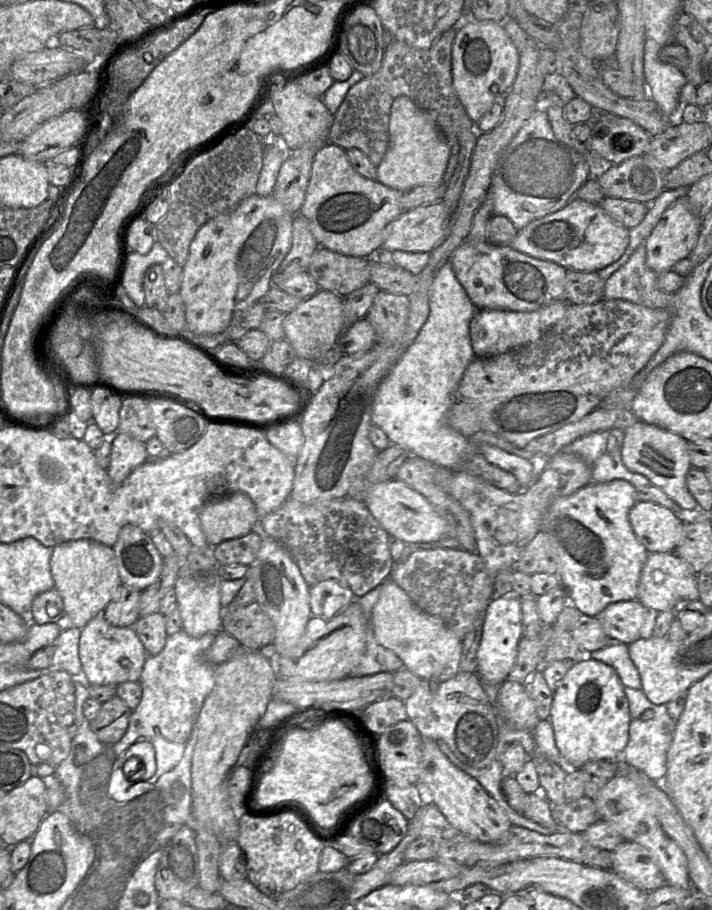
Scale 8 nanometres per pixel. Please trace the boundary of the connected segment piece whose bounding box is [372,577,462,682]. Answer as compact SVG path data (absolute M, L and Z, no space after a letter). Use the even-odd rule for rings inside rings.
M390 577L382 582L378 601L372 610L372 626L377 642L397 655L403 661L405 668L421 680L444 682L453 678L460 670L462 641L441 618L418 608L408 594Z

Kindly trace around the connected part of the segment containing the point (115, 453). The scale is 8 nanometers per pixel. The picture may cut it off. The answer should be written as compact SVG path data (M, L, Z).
M116 432L110 440L111 455L107 473L112 483L119 486L133 470L151 458L146 452L145 443L128 434Z

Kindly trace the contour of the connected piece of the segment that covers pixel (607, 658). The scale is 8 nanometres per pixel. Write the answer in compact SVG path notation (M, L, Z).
M627 644L608 645L591 653L591 659L600 661L615 669L624 687L640 690L640 675L629 656Z

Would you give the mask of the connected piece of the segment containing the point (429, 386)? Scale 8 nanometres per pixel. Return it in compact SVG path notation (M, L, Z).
M447 261L437 272L429 290L429 315L416 339L380 384L372 409L372 424L380 428L391 445L399 445L438 466L460 470L462 463L475 452L471 438L463 436L448 424L448 413L456 402L457 388L469 363L475 358L469 324L477 308L457 280Z

